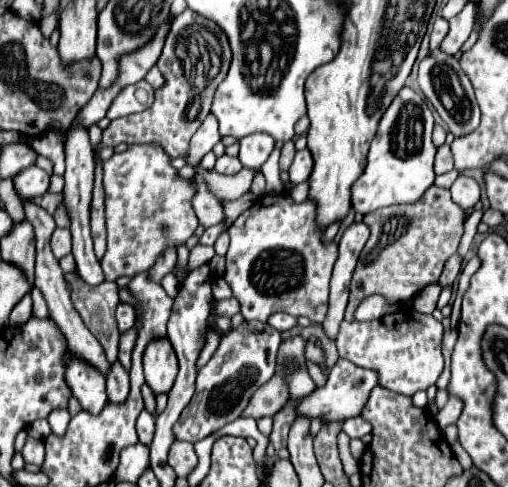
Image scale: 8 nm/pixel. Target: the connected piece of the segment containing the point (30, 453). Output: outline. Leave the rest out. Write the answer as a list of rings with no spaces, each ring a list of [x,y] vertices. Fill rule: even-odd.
[[[27,437],[27,443],[25,443],[25,447],[23,447],[21,453],[23,453],[23,457],[25,457],[27,463],[35,463],[35,465],[43,463],[43,457],[45,457],[43,443],[37,441],[37,439],[33,439],[33,437]]]

